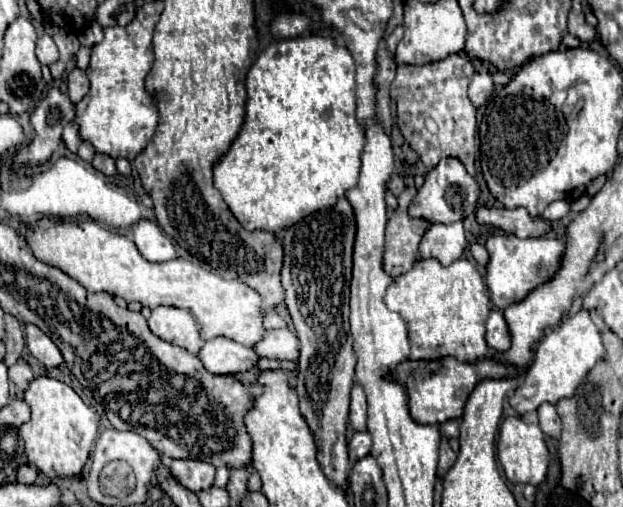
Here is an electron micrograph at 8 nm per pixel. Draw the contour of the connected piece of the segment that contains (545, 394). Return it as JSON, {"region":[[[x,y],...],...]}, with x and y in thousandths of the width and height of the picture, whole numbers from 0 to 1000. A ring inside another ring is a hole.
{"region":[[[928,613],[925,621],[902,633],[889,653],[883,653],[864,680],[857,712],[844,740],[838,744],[835,759],[828,763],[825,779],[819,783],[822,807],[835,819],[864,807],[870,795],[896,795],[905,783],[918,783],[937,740],[953,724],[960,708],[970,704],[970,684],[963,673],[963,657],[957,641],[947,633],[944,613]]]}

